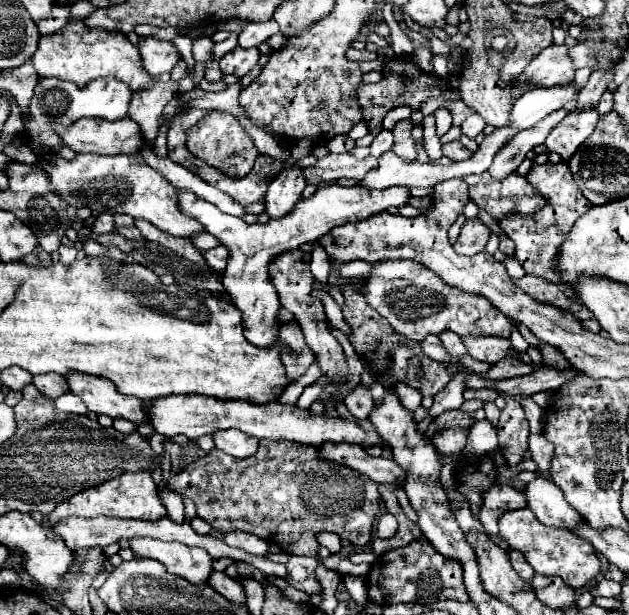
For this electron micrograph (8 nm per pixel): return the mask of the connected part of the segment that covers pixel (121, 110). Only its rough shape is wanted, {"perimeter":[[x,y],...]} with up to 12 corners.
{"perimeter":[[41,78],[29,104],[29,136],[43,154],[61,140],[51,122],[119,120],[133,90],[115,78],[85,88]]}

